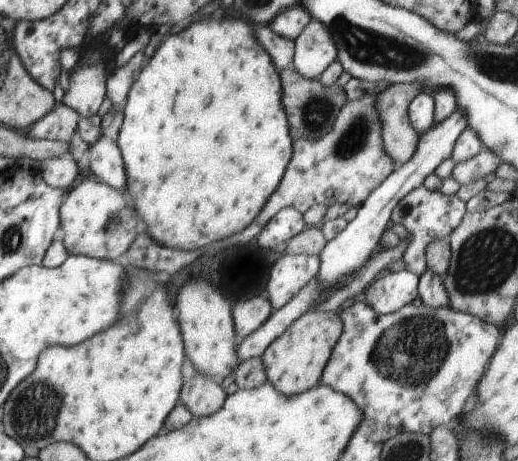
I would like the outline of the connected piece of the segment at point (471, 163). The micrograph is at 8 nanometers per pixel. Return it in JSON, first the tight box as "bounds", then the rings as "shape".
{"bounds":[451,148,501,186],"shape":[[[482,148],[481,152],[478,152],[477,156],[474,156],[471,160],[456,163],[451,178],[459,182],[461,186],[471,184],[475,180],[495,172],[501,163],[501,157],[497,156],[495,152]]]}

